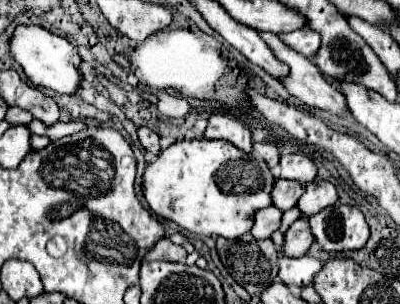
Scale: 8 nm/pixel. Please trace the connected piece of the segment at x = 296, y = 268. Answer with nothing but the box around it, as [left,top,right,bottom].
[279,256,323,288]

